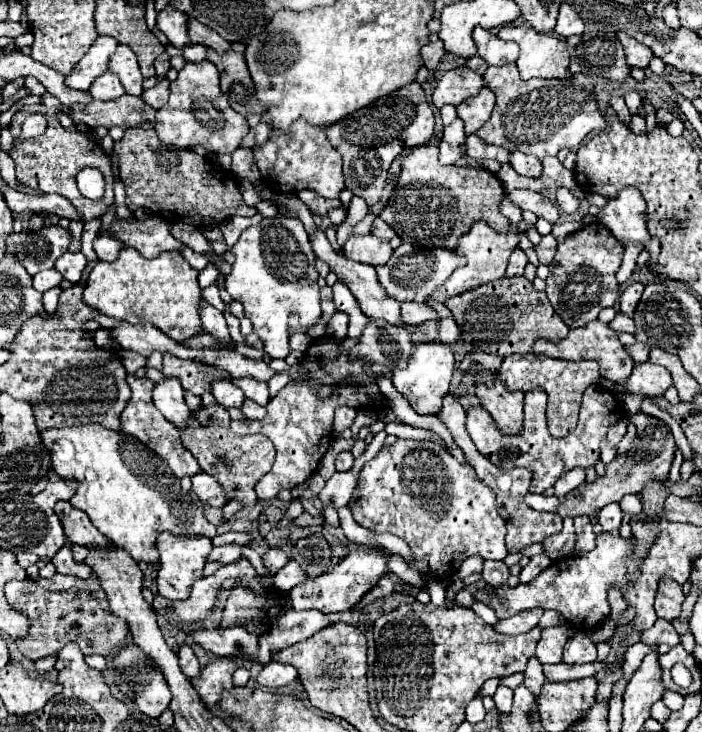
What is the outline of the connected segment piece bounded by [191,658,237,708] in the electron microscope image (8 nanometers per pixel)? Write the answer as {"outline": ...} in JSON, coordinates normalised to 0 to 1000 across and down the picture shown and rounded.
{"outline":[[[323,899],[306,902],[286,915],[286,923],[272,929],[275,940],[281,943],[281,948],[286,951],[286,956],[292,959],[295,967],[303,967],[315,956],[318,943],[332,940],[329,923],[332,923],[335,913],[338,913],[338,907],[326,904]]]}

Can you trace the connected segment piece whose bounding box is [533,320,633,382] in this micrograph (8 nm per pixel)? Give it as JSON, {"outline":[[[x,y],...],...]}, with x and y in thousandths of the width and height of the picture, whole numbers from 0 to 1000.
{"outline":[[[845,437],[845,440],[839,440],[830,448],[811,451],[811,459],[805,464],[799,464],[796,470],[771,464],[759,475],[759,481],[762,484],[776,484],[776,486],[785,486],[785,489],[805,489],[805,492],[833,492],[833,489],[845,492],[848,489],[853,495],[853,500],[856,500],[856,514],[868,516],[873,522],[893,519],[896,511],[899,511],[899,505],[902,505],[902,492],[890,484],[890,475],[882,467],[879,454],[870,451],[865,443],[859,443],[856,437]]]}

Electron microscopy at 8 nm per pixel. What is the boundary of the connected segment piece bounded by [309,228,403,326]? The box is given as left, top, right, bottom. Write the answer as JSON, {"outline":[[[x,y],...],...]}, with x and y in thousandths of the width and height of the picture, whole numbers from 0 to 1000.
{"outline":[[[452,311],[446,320],[440,320],[440,331],[443,331],[443,336],[446,336],[449,350],[452,350],[454,355],[466,358],[466,361],[472,363],[472,372],[477,372],[480,380],[500,396],[500,402],[509,407],[511,421],[514,421],[517,429],[523,429],[526,434],[543,434],[543,437],[551,437],[551,440],[557,440],[557,443],[574,445],[571,437],[568,437],[568,413],[566,413],[566,410],[557,410],[557,407],[548,407],[548,399],[543,396],[543,388],[540,388],[540,383],[537,383],[537,374],[534,374],[534,366],[531,366],[531,363],[514,361],[514,358],[506,358],[506,355],[497,355],[497,352],[491,352],[489,347],[480,347],[480,344],[472,339],[472,333],[469,333],[463,317],[454,314],[454,311]]]}

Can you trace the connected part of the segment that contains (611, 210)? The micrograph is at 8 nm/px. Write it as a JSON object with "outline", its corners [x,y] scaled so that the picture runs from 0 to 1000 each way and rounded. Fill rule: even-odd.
{"outline":[[[890,257],[879,270],[870,270],[850,295],[868,309],[879,331],[919,333],[927,322],[919,314],[919,273],[910,260]]]}

